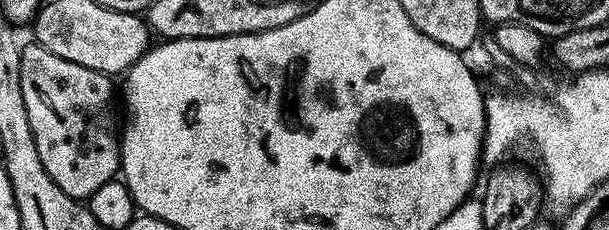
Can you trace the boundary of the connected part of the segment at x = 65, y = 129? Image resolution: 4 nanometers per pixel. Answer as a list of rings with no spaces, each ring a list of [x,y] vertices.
[[[37,44],[22,46],[22,59],[20,60],[20,88],[24,92],[24,108],[28,108],[28,124],[32,124],[32,136],[36,140],[36,152],[40,152],[40,160],[44,164],[44,172],[68,192],[68,196],[79,200],[89,200],[96,188],[103,184],[115,181],[120,170],[120,130],[114,127],[114,106],[110,101],[114,98],[114,90],[110,87],[111,79],[105,74],[96,72],[92,68],[84,68],[80,64],[72,64],[72,60],[60,60],[60,56],[52,56],[43,46]]]

